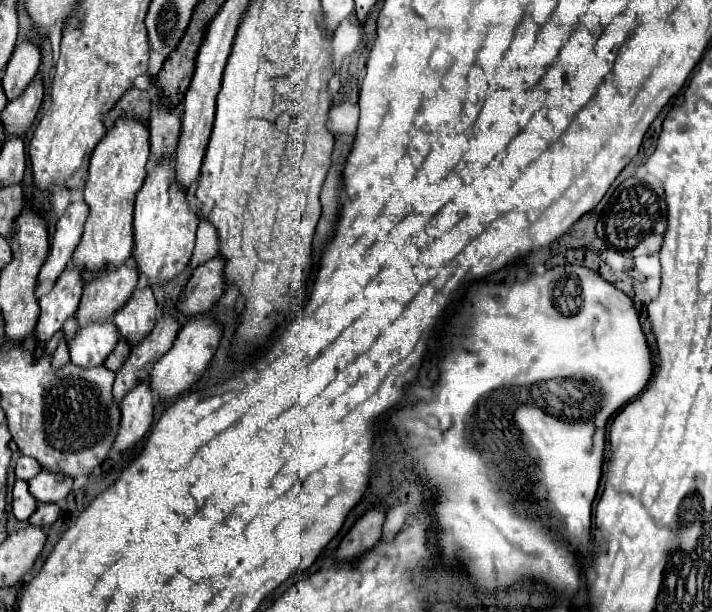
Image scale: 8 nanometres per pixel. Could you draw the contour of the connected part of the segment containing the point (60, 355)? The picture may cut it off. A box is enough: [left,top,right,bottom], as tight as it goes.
[52,339,70,369]

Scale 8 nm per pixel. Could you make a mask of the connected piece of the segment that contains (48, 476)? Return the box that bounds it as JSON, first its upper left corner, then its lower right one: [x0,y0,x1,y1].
[28,472,72,502]

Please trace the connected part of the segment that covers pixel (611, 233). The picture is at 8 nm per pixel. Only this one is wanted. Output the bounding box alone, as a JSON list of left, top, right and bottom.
[602,176,666,258]

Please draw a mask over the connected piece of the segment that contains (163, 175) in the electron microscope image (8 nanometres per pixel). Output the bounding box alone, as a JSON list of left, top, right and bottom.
[134,158,198,288]

